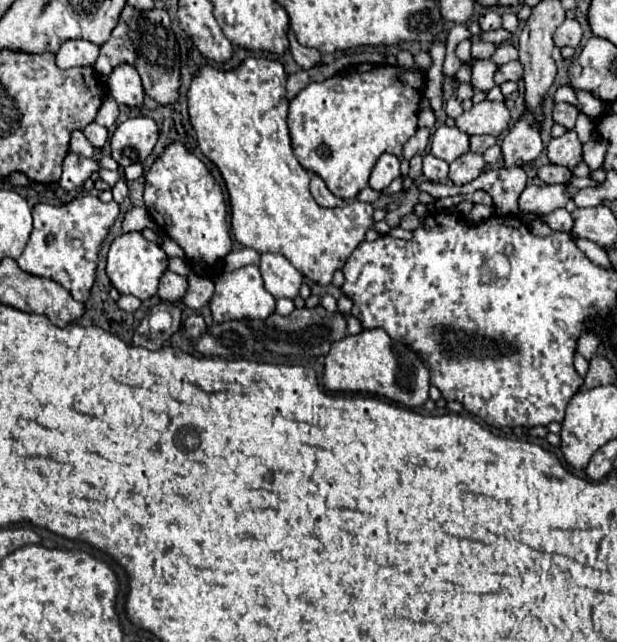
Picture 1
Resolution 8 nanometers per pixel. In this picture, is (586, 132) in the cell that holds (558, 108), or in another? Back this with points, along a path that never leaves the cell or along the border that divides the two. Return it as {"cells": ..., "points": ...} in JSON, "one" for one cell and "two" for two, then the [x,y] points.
{"cells":"two","points":[[574,130],[577,122],[577,117],[580,115],[580,112]]}

